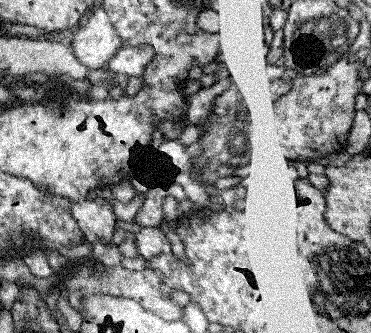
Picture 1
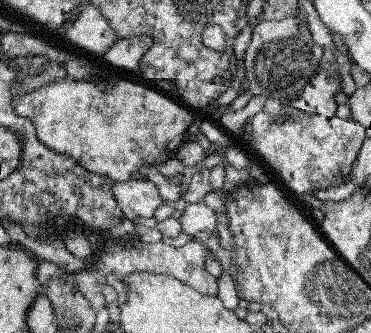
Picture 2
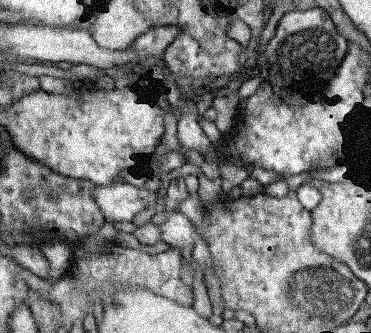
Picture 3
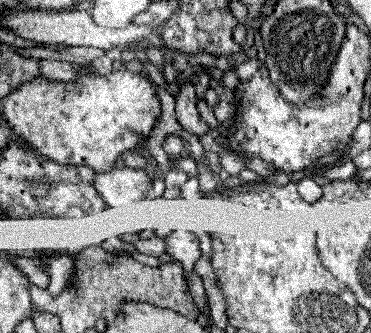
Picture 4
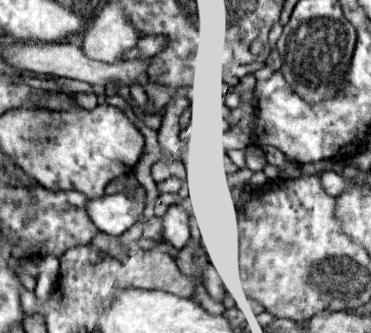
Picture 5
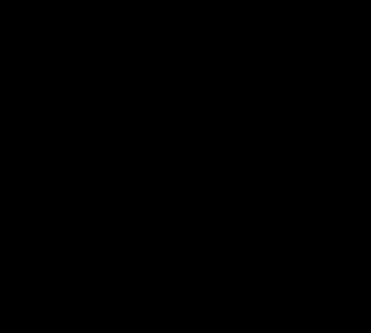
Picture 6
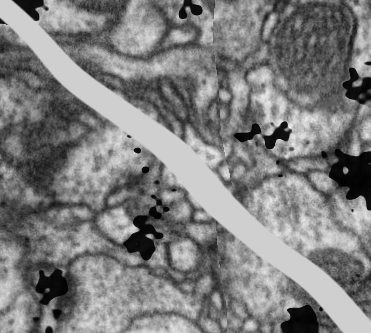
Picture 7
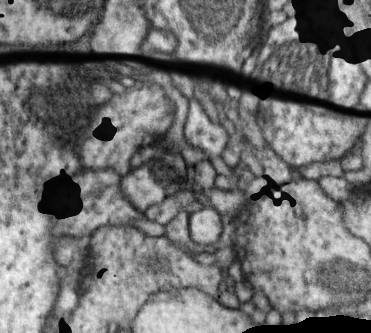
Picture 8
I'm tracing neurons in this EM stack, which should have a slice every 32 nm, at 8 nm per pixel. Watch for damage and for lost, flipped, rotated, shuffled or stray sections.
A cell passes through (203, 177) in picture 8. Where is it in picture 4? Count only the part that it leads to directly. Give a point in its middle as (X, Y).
(176, 178)

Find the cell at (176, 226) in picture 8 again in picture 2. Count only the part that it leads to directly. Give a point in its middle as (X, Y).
(171, 228)

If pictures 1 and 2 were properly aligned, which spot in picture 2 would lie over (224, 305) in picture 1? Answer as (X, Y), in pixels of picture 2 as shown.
(254, 282)

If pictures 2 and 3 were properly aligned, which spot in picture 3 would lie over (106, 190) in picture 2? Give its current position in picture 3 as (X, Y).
(85, 194)

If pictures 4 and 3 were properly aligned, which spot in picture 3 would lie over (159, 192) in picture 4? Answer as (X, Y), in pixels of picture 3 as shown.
(161, 206)

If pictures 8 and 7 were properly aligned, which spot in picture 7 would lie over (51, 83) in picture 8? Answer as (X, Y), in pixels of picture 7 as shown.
(27, 123)

